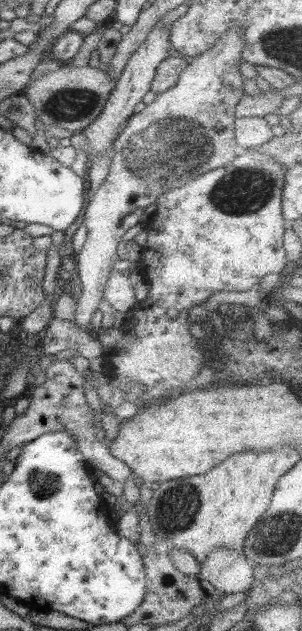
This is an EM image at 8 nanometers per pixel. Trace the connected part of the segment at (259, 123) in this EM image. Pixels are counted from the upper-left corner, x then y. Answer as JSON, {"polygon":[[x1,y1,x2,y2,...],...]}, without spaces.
{"polygon":[[263,117,236,118,234,136,241,151,260,147,275,137,271,132,271,125]]}

